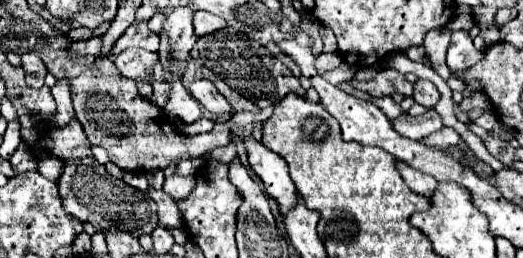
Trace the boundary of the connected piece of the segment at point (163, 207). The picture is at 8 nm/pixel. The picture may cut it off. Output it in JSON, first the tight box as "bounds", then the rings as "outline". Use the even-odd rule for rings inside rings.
{"bounds":[149,187,185,229],"outline":[[[149,187],[151,199],[157,203],[157,215],[159,215],[159,225],[167,229],[183,229],[185,221],[183,215],[179,213],[177,203],[163,191],[155,191]]]}

